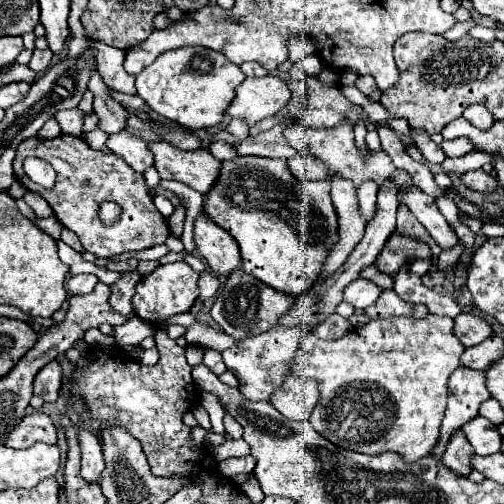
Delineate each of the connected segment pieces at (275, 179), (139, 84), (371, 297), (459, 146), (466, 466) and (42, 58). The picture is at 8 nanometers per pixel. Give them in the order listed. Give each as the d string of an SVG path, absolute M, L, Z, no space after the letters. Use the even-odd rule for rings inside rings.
M234 157L230 161L222 161L218 179L208 191L204 207L204 215L218 223L224 231L228 231L240 245L242 253L242 269L262 283L284 291L288 295L300 297L310 291L330 247L336 243L336 209L330 199L330 181L300 181L288 167L284 159L268 159L268 157Z
M180 47L162 53L152 65L148 65L136 77L136 89L152 111L194 131L214 127L222 121L226 107L234 99L234 89L242 81L244 73L240 67L230 63L222 53L206 47Z
M356 279L354 283L350 283L344 291L342 297L346 303L354 305L356 309L366 309L370 307L370 303L374 303L380 295L380 287L376 287L374 283L366 281L366 279Z
M466 139L442 141L442 145L440 145L440 147L444 149L444 153L446 153L448 157L460 157L460 155L464 155L464 153L468 153L468 151L472 151L472 149L474 149Z
M454 431L454 439L446 443L446 451L442 453L442 463L458 475L468 475L472 471L470 469L472 455L474 455L474 449L470 447L468 439L462 435L462 431Z
M34 49L34 55L32 55L28 67L34 69L36 73L44 73L50 67L50 63L52 63L52 51L50 49L44 49L44 51Z

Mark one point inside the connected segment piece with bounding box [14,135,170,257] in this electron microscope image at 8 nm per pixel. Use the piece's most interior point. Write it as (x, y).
(141, 226)

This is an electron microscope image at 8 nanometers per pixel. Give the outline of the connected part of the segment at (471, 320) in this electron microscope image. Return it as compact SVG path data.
M460 313L454 319L454 335L464 343L464 347L472 347L482 343L492 335L492 327L472 313Z

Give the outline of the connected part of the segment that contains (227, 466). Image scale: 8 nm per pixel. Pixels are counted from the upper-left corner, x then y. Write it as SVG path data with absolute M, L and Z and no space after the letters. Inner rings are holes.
M246 455L246 457L230 457L230 459L224 459L224 461L218 463L218 473L222 477L232 479L238 473L252 473L254 467L256 467L256 459L252 455Z

